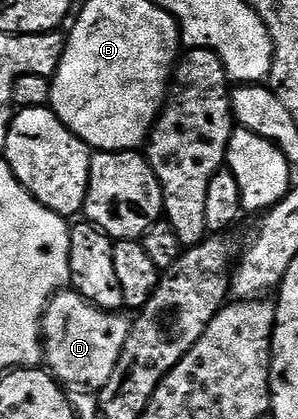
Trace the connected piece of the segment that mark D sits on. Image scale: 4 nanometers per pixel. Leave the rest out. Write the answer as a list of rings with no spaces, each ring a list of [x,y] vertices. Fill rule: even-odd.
[[[62,290],[56,296],[49,299],[49,305],[45,307],[45,317],[41,319],[41,339],[43,341],[43,364],[51,373],[54,380],[62,385],[70,386],[77,390],[99,390],[103,386],[107,386],[107,378],[111,378],[111,374],[115,374],[115,362],[119,362],[119,354],[123,354],[123,346],[127,342],[127,334],[129,333],[130,317],[125,317],[121,312],[104,312],[102,308],[96,308],[91,302],[87,302],[78,292],[72,290]]]

